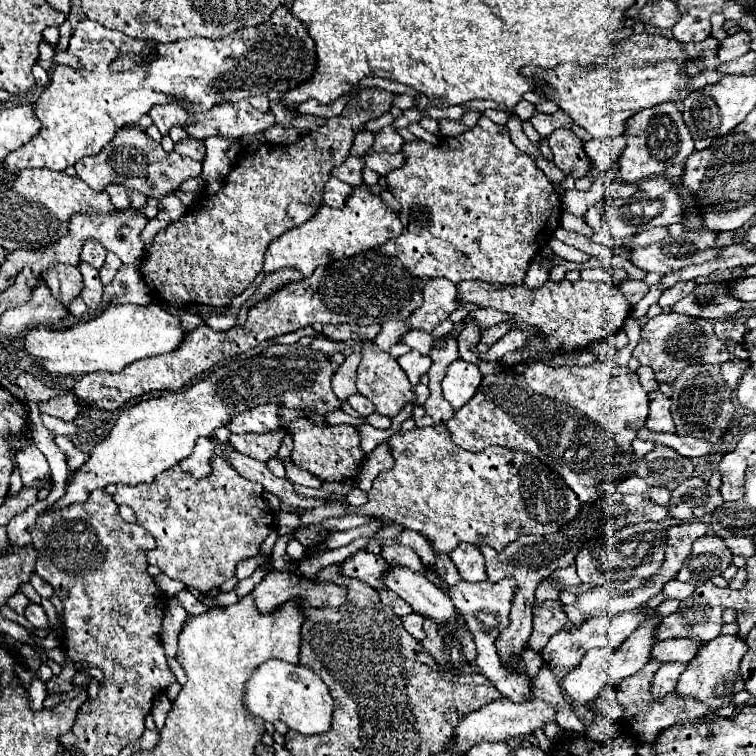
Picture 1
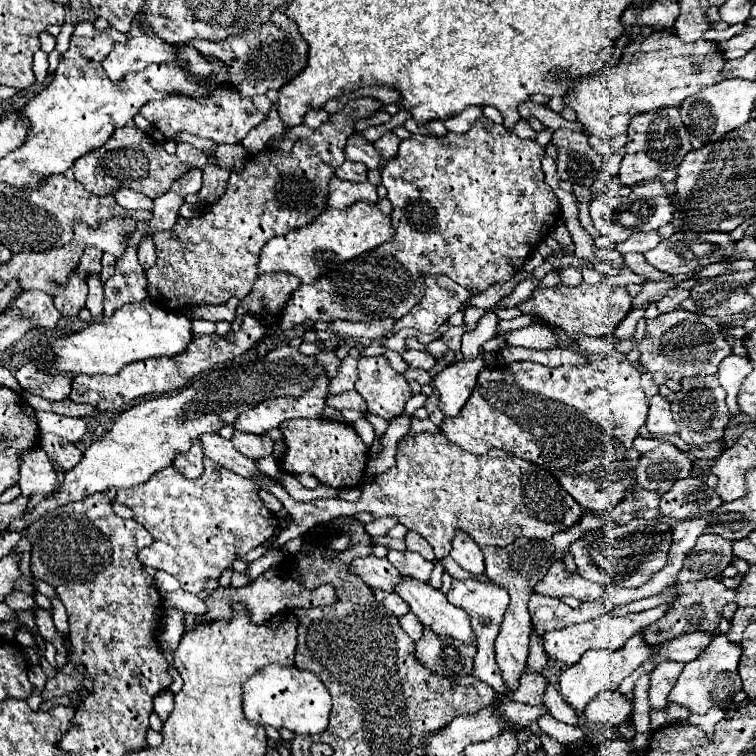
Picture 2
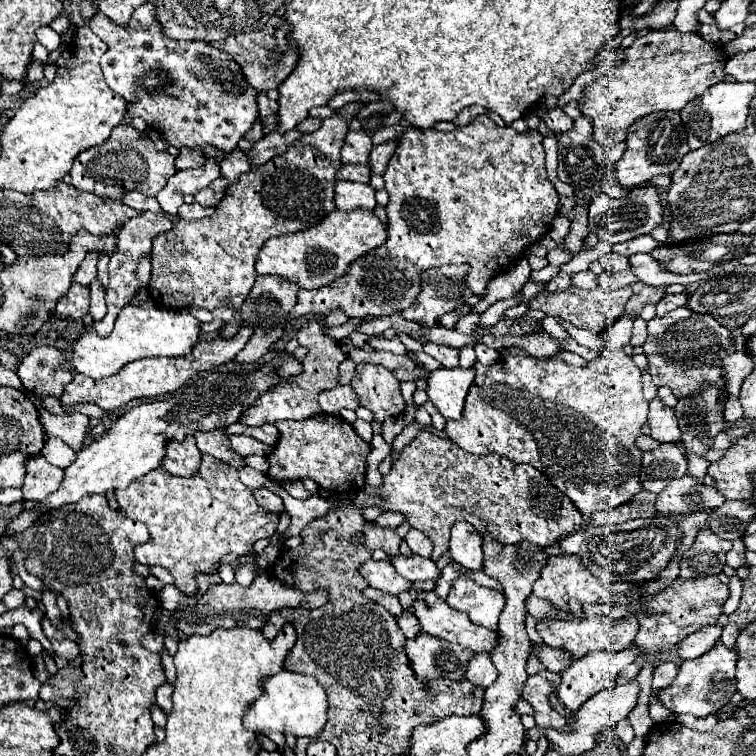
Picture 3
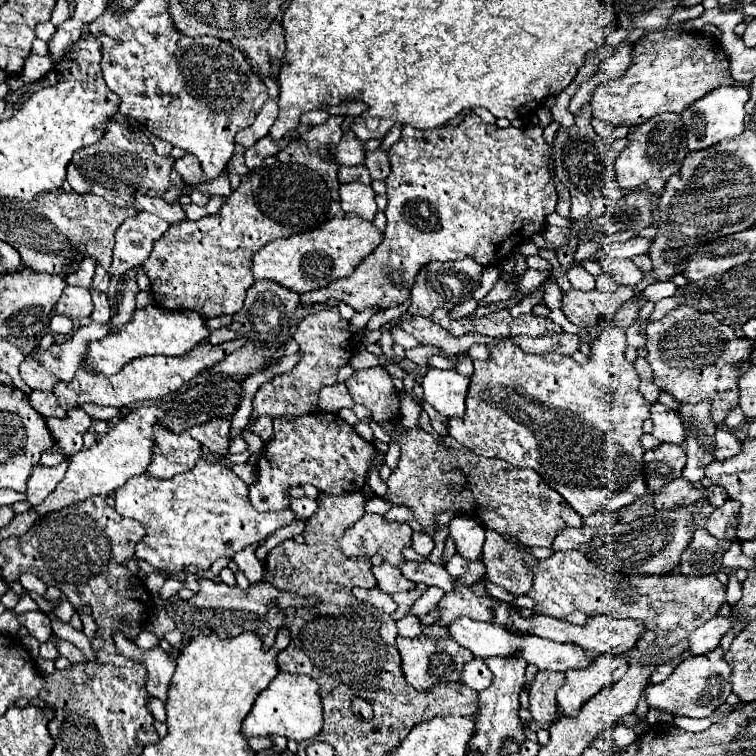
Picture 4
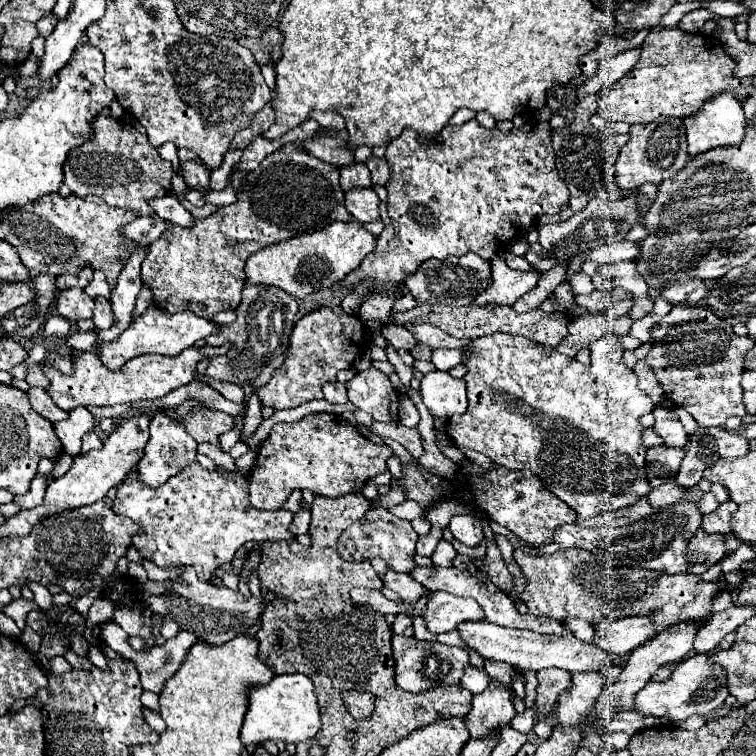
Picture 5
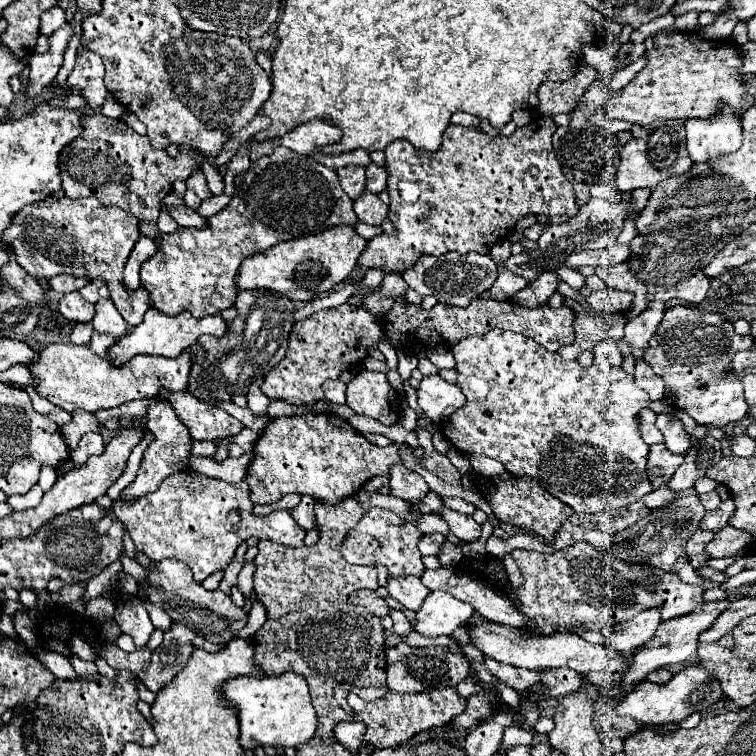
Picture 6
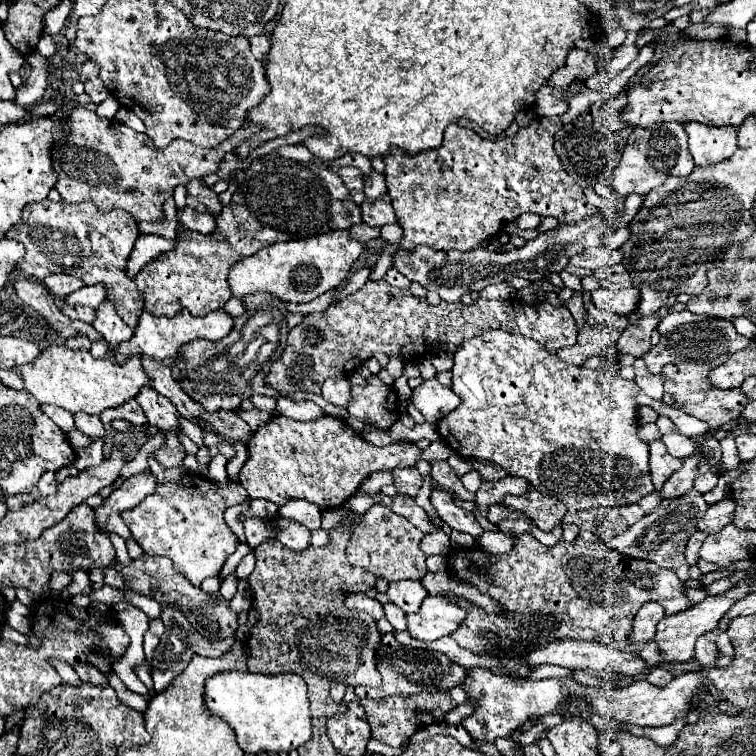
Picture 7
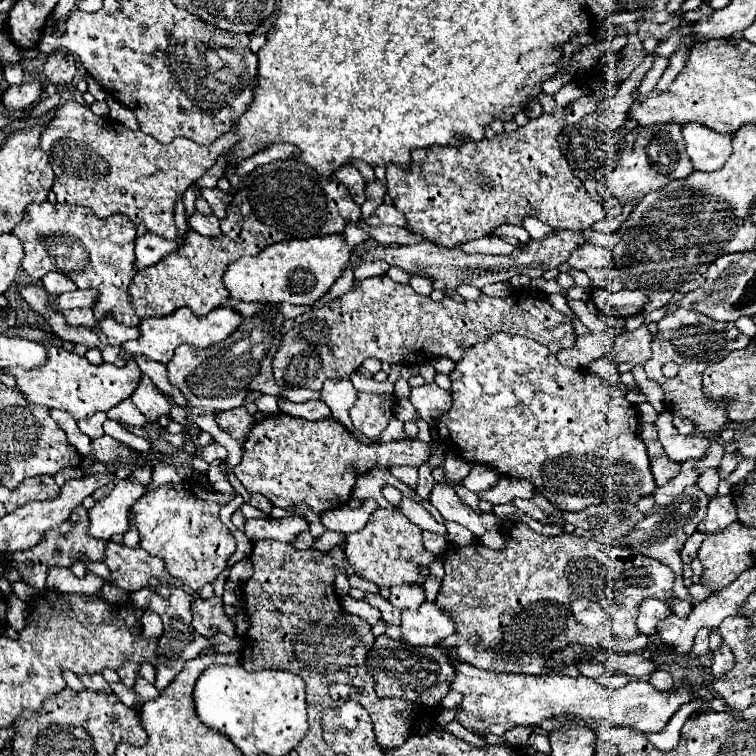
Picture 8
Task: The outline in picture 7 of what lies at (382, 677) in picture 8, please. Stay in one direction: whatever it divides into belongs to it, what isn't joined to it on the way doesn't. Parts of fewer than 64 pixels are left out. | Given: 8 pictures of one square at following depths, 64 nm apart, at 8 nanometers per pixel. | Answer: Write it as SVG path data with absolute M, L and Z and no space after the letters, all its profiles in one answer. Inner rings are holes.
M382 634L382 642L376 650L376 670L382 676L382 698L398 694L412 696L420 692L446 692L464 680L464 668L454 664L446 654L434 652L428 648L408 648L396 642L392 634Z

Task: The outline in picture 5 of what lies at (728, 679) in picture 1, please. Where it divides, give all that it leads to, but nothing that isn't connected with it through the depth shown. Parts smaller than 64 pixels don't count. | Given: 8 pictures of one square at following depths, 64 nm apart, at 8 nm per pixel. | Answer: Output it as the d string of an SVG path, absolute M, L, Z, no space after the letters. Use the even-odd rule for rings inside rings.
M694 654L692 658L682 662L666 682L648 682L634 696L634 712L642 716L680 722L692 714L700 714L700 716L710 714L726 700L726 696L728 696L728 690L724 688L724 670L716 664L710 664L708 656Z

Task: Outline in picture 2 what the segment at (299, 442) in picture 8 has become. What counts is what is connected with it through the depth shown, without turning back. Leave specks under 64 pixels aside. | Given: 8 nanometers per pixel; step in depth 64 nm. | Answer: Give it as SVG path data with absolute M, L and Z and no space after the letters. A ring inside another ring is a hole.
M312 418L312 420L286 420L280 424L284 434L286 450L278 458L278 468L288 474L310 474L318 478L320 484L326 484L336 490L344 488L360 488L364 482L364 470L368 462L368 448L354 432L348 422L334 422L328 418ZM260 490L258 492L258 496L260 496L260 500L264 502L264 506L270 510L270 512L280 512L282 510L282 502L276 498L276 496L272 496L268 490Z

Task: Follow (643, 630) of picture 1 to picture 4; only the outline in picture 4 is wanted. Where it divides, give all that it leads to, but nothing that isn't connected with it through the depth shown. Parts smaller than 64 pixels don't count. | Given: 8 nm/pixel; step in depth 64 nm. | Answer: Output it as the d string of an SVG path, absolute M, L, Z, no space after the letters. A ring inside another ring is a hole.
M602 654L594 660L592 666L584 670L568 670L566 672L566 684L560 688L558 706L564 716L572 718L576 712L592 698L600 688L612 684L612 670L622 666L626 660L622 656L608 656Z

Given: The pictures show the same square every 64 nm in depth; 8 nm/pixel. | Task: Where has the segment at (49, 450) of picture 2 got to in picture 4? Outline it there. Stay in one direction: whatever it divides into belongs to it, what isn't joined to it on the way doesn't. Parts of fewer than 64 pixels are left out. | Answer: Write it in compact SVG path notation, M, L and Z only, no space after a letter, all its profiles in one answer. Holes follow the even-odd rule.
M56 444L48 454L44 452L44 456L40 458L40 464L42 464L42 466L56 466L62 458L64 458L64 450Z

